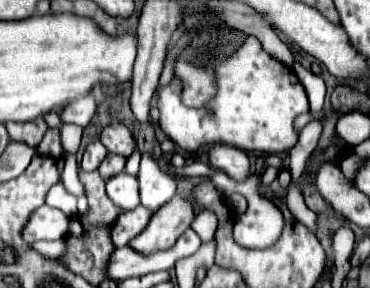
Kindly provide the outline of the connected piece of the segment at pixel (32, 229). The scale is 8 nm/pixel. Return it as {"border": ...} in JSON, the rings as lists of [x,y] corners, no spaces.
{"border":[[[42,205],[34,217],[30,217],[28,227],[24,237],[34,243],[34,241],[54,241],[54,239],[62,239],[68,233],[68,225],[70,225],[70,217],[64,215],[60,209]]]}

